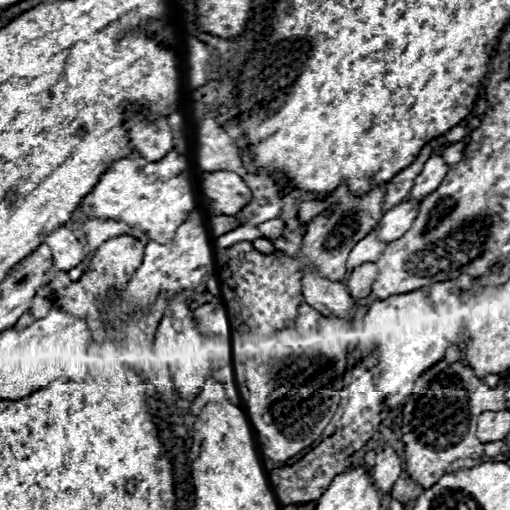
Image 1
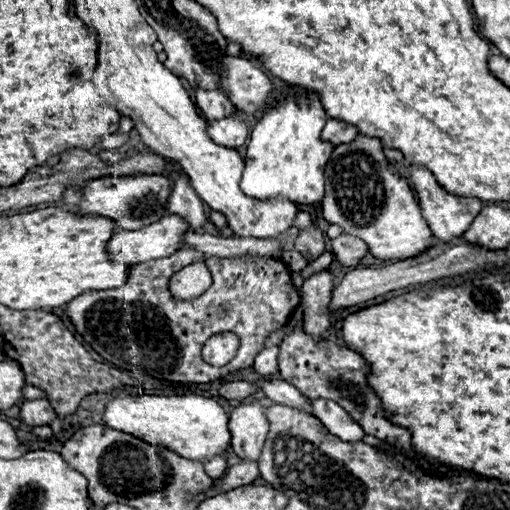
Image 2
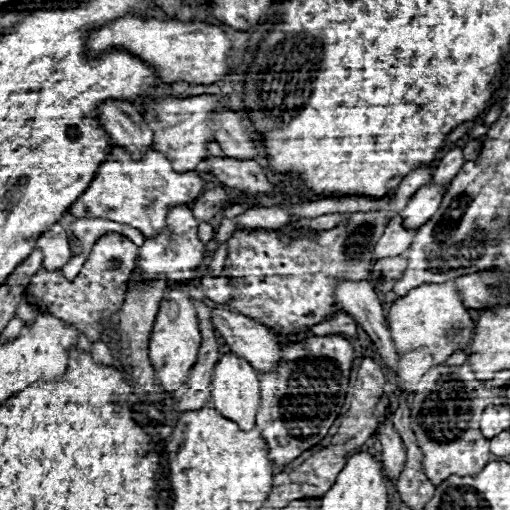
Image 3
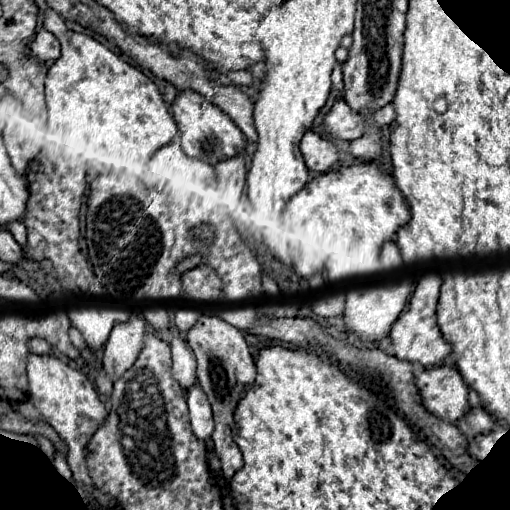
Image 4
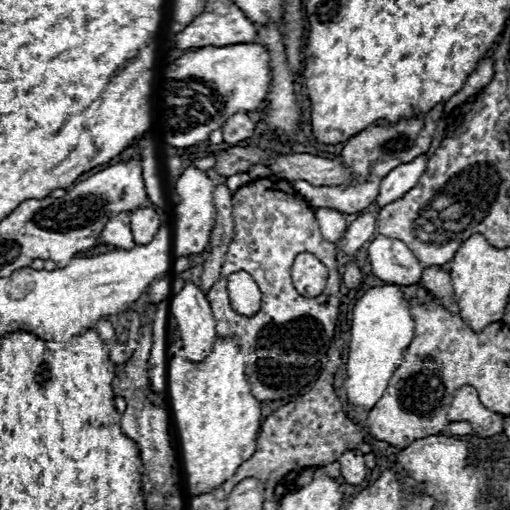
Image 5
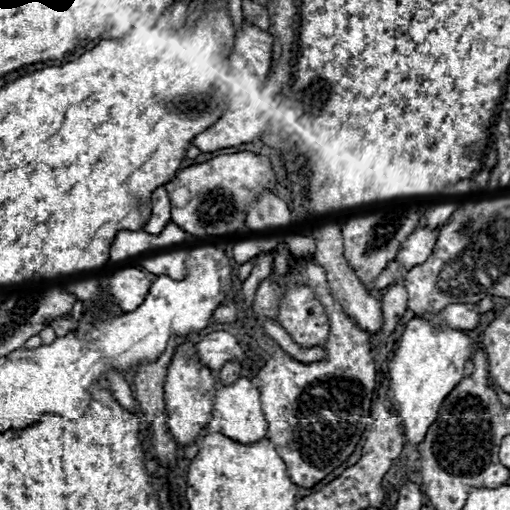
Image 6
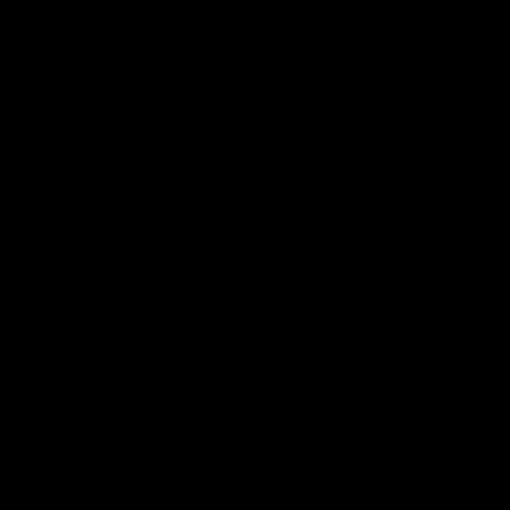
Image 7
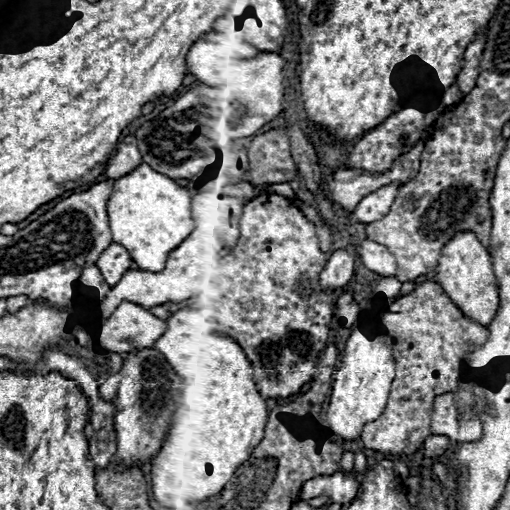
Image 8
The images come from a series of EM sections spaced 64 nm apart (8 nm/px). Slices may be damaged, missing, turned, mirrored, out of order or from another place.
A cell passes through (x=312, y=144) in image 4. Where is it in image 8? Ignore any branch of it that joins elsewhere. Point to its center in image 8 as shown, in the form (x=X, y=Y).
(x=116, y=261)

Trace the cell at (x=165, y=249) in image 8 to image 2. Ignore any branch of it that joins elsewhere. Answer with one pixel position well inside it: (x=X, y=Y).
(x=287, y=154)

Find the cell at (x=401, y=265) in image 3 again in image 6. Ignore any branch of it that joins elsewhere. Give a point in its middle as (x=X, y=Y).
(x=394, y=303)

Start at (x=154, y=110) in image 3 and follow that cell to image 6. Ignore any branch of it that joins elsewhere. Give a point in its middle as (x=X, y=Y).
(x=219, y=192)

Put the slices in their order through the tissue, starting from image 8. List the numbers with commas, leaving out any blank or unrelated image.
8, 5, 2, 4, 6, 1, 3

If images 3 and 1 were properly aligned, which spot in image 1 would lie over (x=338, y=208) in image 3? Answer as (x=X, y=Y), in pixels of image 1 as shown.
(x=314, y=213)

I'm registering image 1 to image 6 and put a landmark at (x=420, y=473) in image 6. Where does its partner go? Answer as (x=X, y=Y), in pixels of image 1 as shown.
(x=396, y=446)

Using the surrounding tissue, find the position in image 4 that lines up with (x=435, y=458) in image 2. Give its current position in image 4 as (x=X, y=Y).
(x=240, y=500)

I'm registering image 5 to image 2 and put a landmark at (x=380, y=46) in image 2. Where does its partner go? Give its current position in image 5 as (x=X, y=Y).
(x=93, y=54)

